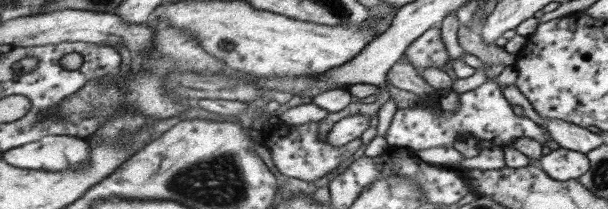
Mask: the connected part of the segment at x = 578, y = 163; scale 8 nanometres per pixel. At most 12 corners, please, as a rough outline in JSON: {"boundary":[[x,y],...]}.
{"boundary":[[559,147],[541,156],[537,166],[563,182],[587,172],[588,158]]}

